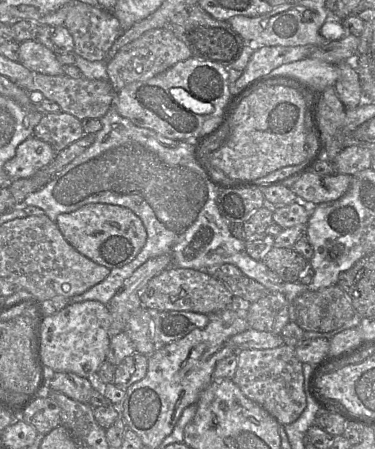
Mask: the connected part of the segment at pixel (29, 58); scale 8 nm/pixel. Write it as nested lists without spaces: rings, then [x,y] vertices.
[[[36,39],[19,44],[18,62],[30,72],[63,75],[63,65],[57,60],[57,55]]]

